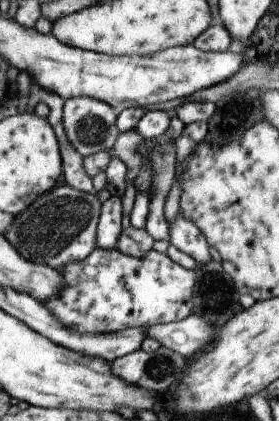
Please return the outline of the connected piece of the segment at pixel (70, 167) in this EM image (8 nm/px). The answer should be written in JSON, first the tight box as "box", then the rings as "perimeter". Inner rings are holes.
{"box":[45,110,94,194],"perimeter":[[[50,110],[45,120],[55,133],[59,147],[62,170],[60,182],[78,191],[94,194],[91,177],[84,171],[83,157],[70,145],[64,128],[60,125],[60,111]]]}

